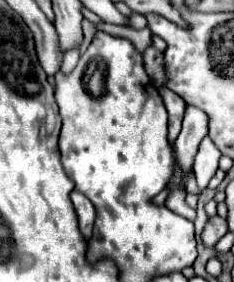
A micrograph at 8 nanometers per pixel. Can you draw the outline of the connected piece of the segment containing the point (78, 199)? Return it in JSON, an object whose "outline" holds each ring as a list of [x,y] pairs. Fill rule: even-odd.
{"outline":[[[73,190],[71,192],[71,202],[79,214],[79,228],[83,232],[85,238],[91,238],[91,230],[93,230],[93,222],[95,222],[95,206],[91,204],[89,198],[85,198],[81,192]]]}

